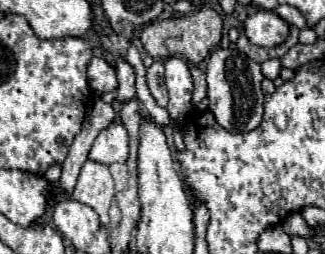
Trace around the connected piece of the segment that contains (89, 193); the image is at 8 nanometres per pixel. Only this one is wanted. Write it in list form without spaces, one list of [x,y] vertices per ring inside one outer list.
[[[87,160],[77,178],[73,198],[89,204],[97,214],[101,226],[109,226],[109,206],[115,198],[115,184],[107,164]]]

